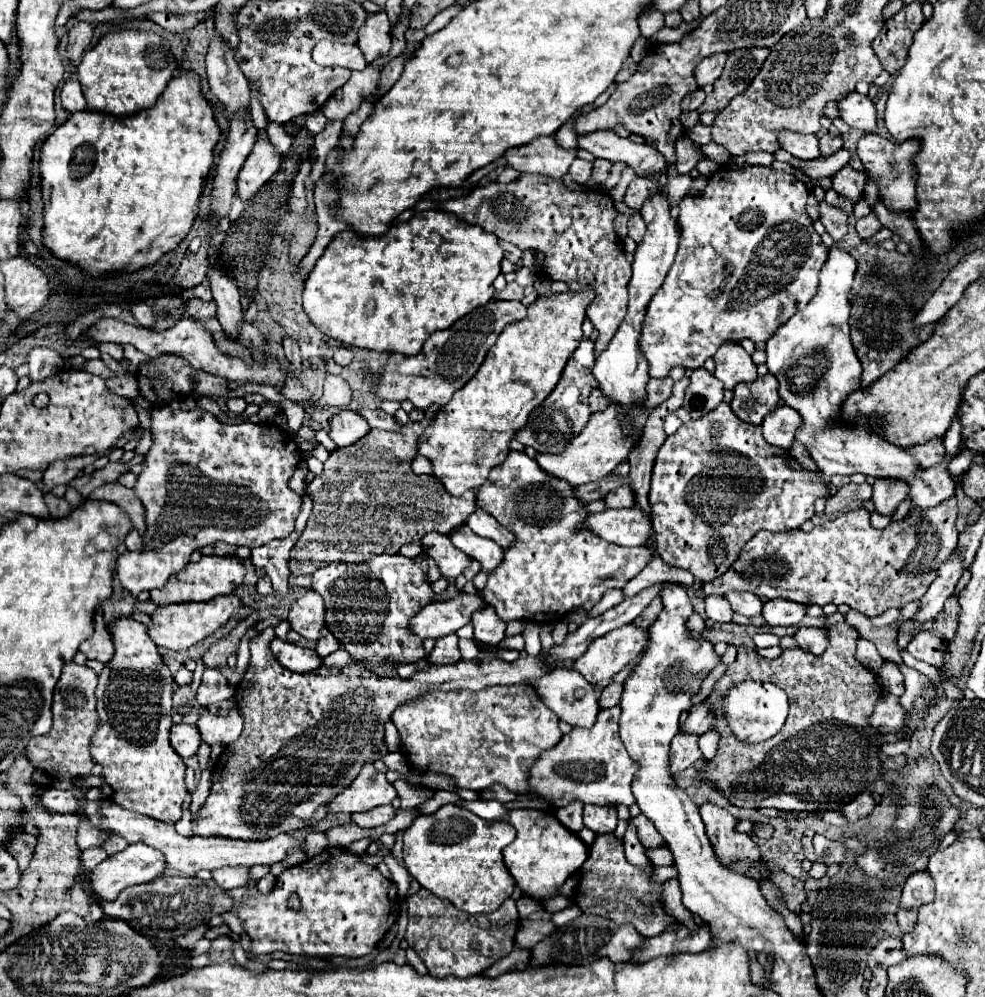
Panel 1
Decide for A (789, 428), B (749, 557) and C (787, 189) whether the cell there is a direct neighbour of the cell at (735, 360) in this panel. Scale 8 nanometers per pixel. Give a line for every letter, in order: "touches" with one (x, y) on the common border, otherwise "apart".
A: apart
B: apart
C: touches (723, 343)

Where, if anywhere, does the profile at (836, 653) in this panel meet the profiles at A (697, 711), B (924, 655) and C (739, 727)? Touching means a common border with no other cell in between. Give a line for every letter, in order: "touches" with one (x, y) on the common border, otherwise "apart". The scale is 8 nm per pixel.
A: touches (712, 711)
B: apart
C: touches (758, 681)

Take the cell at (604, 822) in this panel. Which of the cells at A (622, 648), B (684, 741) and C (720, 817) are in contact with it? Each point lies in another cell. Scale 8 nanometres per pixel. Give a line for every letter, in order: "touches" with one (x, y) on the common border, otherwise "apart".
A: apart
B: apart
C: apart

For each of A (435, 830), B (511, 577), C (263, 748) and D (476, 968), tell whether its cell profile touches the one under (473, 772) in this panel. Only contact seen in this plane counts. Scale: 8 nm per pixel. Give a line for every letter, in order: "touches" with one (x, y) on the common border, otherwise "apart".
A: apart
B: apart
C: touches (460, 687)
D: apart

